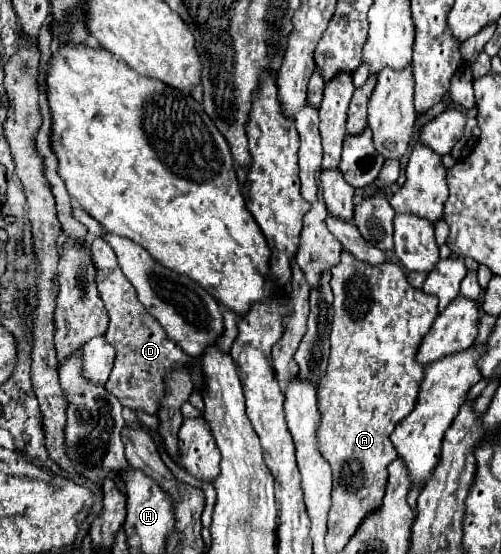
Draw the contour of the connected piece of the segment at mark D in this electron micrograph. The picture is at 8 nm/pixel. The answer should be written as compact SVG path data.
M96 237L96 249L92 247L92 261L96 267L96 287L110 315L110 325L104 337L116 349L106 391L112 393L124 407L134 411L142 409L150 415L156 415L166 391L162 375L166 375L172 367L192 365L192 357L188 357L178 343L166 335L162 325L150 313L146 313L142 303L136 299L134 287L122 275L118 261L114 259L114 251L110 251L110 245L106 245L106 241L100 237Z

